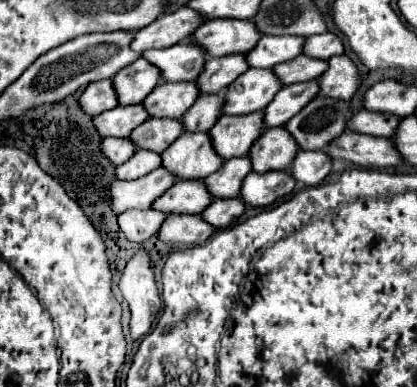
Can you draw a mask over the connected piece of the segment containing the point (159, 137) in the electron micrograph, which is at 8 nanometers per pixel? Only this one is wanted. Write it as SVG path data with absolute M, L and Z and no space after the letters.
M147 118L135 130L131 130L129 140L141 150L153 150L161 154L169 144L173 144L183 134L179 120L169 118Z

